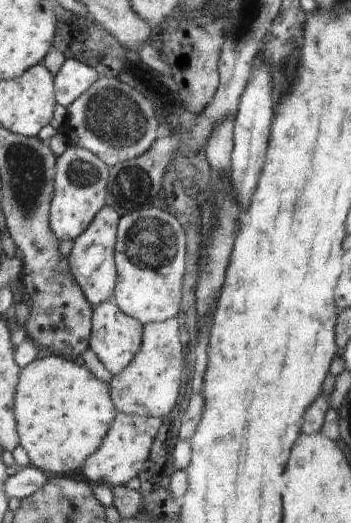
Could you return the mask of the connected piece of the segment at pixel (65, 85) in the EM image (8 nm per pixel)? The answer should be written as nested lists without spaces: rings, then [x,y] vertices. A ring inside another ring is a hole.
[[[74,58],[64,60],[63,67],[55,77],[55,90],[60,105],[67,108],[78,100],[96,80],[98,73],[92,66]]]

